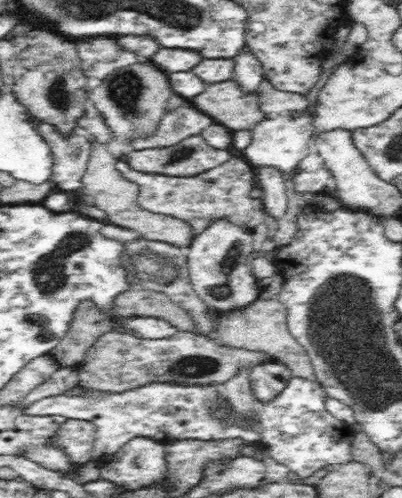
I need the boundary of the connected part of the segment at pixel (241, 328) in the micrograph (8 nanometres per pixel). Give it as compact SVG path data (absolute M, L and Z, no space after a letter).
M279 294L268 299L258 298L248 306L240 308L230 310L210 308L207 317L214 323L214 328L210 332L206 332L204 336L232 348L266 352L284 365L290 362L294 366L296 364L296 357L294 356L306 354L306 350L290 332L287 323L288 313L288 307L284 301L279 299Z

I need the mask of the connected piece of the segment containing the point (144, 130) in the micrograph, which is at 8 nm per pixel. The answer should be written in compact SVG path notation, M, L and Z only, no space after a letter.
M134 64L109 74L90 94L104 126L108 127L110 140L106 141L107 149L117 159L123 159L135 150L135 142L157 135L166 106L172 98L168 86L168 76L160 69L146 64Z

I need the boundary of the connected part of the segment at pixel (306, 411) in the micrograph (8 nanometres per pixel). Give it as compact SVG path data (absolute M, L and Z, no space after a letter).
M294 377L288 381L288 386L278 400L266 404L260 412L258 433L262 440L259 446L267 449L293 475L306 478L328 466L334 469L354 462L350 453L354 433L348 424L337 420L326 410L328 397L320 384Z

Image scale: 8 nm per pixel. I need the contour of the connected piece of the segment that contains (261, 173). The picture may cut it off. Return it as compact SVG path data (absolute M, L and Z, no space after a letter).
M264 167L258 169L259 188L262 188L261 205L264 213L280 220L288 206L286 187L283 182L283 173L276 169Z

